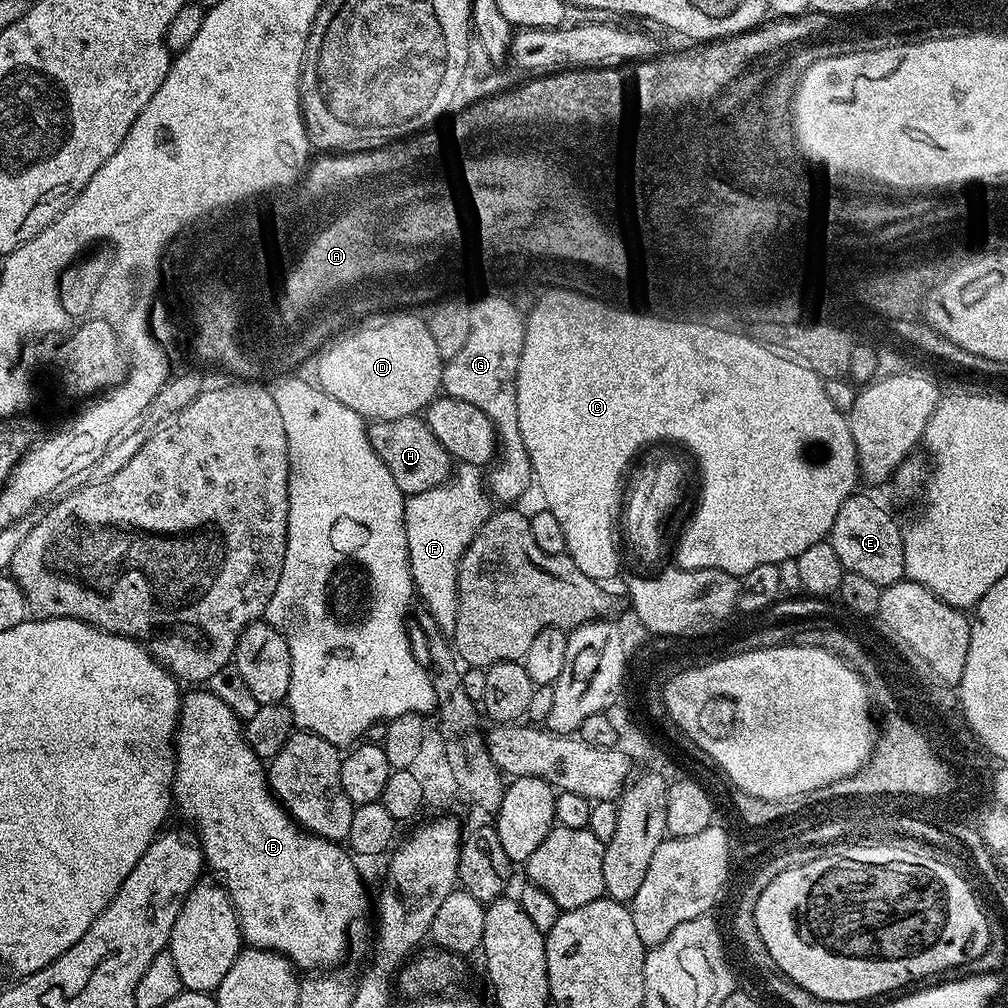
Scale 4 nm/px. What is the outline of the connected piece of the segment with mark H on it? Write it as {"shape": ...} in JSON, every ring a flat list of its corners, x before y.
{"shape":[[419,415,382,420,367,425,368,437,374,450,382,458,386,470,394,474,394,482,408,496,434,490,434,486,444,483,454,471,454,461,448,451,434,438,427,423]]}

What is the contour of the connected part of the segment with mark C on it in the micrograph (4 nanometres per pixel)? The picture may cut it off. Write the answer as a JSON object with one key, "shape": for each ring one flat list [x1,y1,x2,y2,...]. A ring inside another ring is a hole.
{"shape":[[555,292,555,295,547,296,532,313,524,359,521,361,520,374,515,378,518,430,522,434,526,454,532,463,535,487,540,487,540,496,544,499,543,507,550,514,554,514,554,518,558,518,558,523,562,525,562,534,566,534,566,554,572,559,574,566,578,566,578,570,586,574,586,578,608,582,615,572,621,571,621,564,617,559,617,535,613,529,612,491,615,489,616,476,622,474,626,462,604,458,604,454,612,450,612,444,649,441,653,437,680,437,680,440,692,444,692,448,699,453,705,478,703,507,695,517,695,523,684,528,682,544,674,550,675,567,686,570,713,568,739,578,754,570,754,566,783,565,784,560,795,561,796,557,802,554,802,550,821,543,831,533,832,523,842,502,846,502,846,498,857,491,858,465,854,438,850,434,847,415,836,409,830,398,826,398,824,380,805,367,775,356,770,347,739,331,711,328,702,322,695,323,683,324,680,320,665,320,663,315,658,315,655,319,624,315,622,312,611,311,593,303,592,300,580,299,580,296,564,292]]}

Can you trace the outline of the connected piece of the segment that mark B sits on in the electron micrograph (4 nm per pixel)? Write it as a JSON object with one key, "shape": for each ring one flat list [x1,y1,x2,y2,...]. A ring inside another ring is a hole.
{"shape":[[192,690,189,696,187,693,183,697,180,705,180,722,176,725,176,773,172,779,172,799,175,811,177,813,180,811,196,827,194,832,198,837,200,849,204,852,207,871,209,873,212,871,217,876,213,877,227,890,228,896,232,900,236,917,240,923,243,943,253,948,264,948,267,952,277,952,280,956,287,956,297,969,305,968,303,971,308,974,315,973,317,970,335,969,339,965,336,963,344,956,344,935,351,930,355,920,362,919,368,912,368,892,364,889,364,880,360,877,359,870,356,869,355,862,357,863,357,861,339,843,323,840,320,836,305,832,285,812,283,804,277,801,276,797,272,795,272,789,268,787,265,765,248,744,241,719,236,716,230,706,226,706,225,702,222,702,209,690]]}

